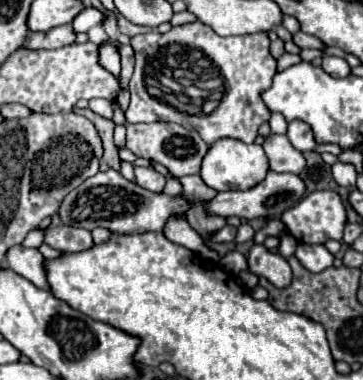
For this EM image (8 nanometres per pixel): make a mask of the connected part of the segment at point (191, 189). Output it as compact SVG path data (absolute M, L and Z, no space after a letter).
M199 174L187 176L187 178L179 178L179 180L183 184L183 194L187 194L187 198L199 198L199 202L201 202L203 198L213 198L217 194L211 186L207 186L201 180Z

